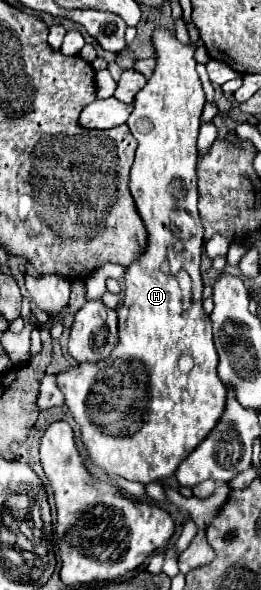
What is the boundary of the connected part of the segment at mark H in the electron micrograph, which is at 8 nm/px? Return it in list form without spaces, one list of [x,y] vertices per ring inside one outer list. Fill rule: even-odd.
[[[168,29],[154,31],[156,45],[156,69],[146,87],[136,95],[134,111],[126,125],[138,141],[136,161],[130,171],[128,187],[132,191],[136,211],[148,231],[148,247],[144,255],[126,269],[126,293],[118,307],[118,333],[120,343],[112,355],[100,363],[82,363],[56,375],[74,421],[82,429],[82,441],[90,459],[110,475],[120,475],[128,481],[150,483],[170,477],[180,461],[184,461],[216,427],[226,407],[226,387],[216,373],[218,355],[212,341],[210,317],[202,311],[202,225],[198,215],[198,189],[196,189],[196,137],[200,129],[200,115],[204,109],[204,91],[196,73],[194,47],[182,45]],[[174,211],[186,211],[198,227],[196,237],[178,239],[170,231],[170,215]],[[178,271],[186,271],[192,279],[192,295],[188,309],[182,309],[180,287],[176,281]]]

